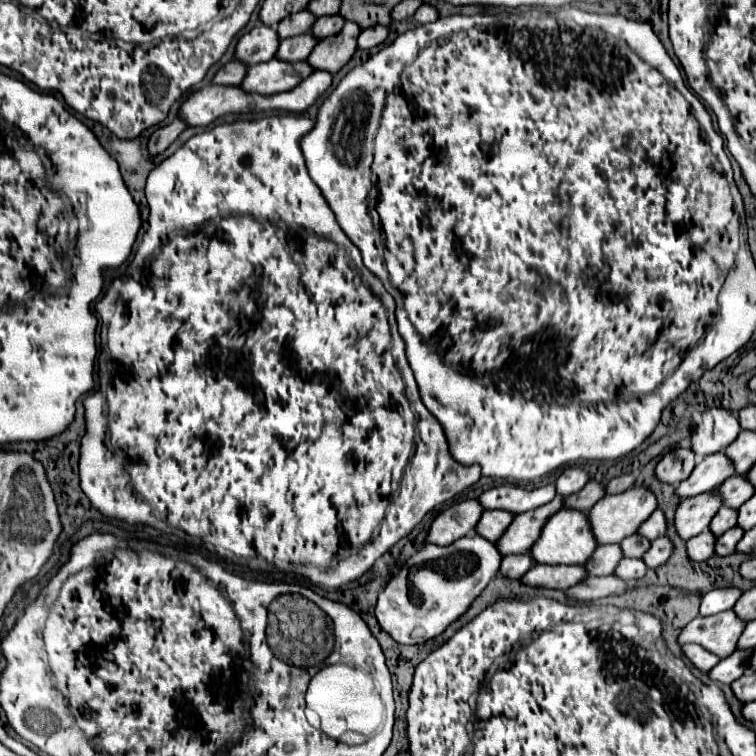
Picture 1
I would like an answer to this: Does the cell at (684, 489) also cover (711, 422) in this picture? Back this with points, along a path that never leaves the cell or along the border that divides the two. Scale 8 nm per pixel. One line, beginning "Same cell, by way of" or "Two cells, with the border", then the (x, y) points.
Two cells, with the border (696, 460), (702, 460), (704, 457), (707, 457), (708, 455), (713, 455), (719, 453), (720, 451), (723, 451)

